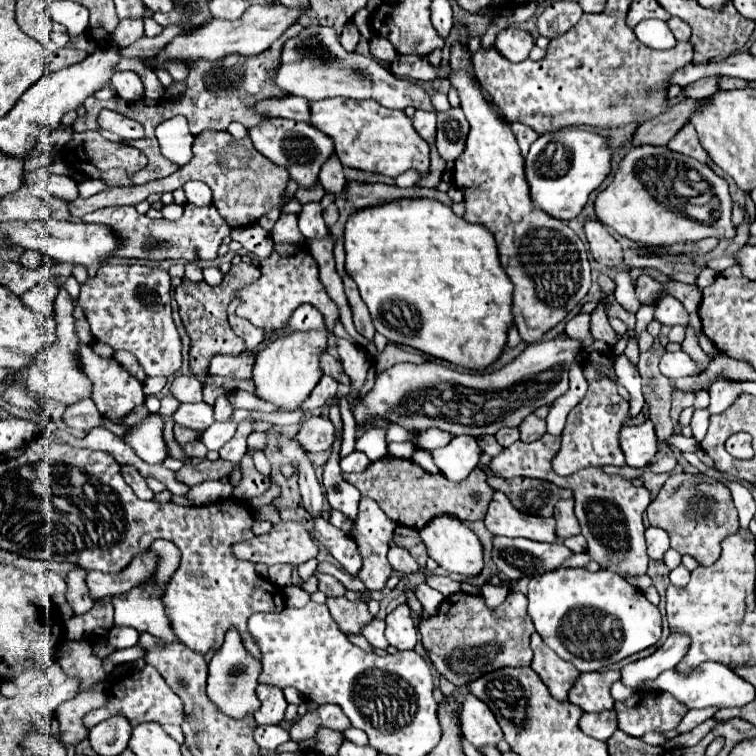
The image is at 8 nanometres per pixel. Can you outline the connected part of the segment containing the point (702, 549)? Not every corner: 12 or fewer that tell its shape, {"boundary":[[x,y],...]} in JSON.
{"boundary":[[670,475],[646,515],[700,565],[738,531],[730,489]]}

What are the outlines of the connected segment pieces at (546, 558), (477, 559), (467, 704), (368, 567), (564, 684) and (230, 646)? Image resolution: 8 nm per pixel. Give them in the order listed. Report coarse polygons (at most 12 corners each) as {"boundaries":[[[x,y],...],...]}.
{"boundaries":[[[494,537],[508,579],[554,571],[572,555],[560,541]],[[448,513],[420,531],[428,557],[462,575],[482,571],[482,543]],[[466,695],[460,709],[464,737],[496,747],[504,733],[486,703]],[[362,497],[354,539],[370,591],[392,575],[386,553],[396,523]],[[530,637],[530,667],[554,699],[566,701],[580,671],[562,661],[544,641]],[[228,629],[208,665],[208,699],[232,719],[260,709],[262,663]]]}

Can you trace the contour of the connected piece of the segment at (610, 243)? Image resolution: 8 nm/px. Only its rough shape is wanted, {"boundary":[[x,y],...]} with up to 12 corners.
{"boundary":[[600,221],[584,233],[596,261],[622,267],[622,247]]}

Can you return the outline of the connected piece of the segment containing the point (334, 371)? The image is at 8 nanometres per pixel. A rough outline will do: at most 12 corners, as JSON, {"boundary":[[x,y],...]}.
{"boundary":[[320,355],[320,367],[338,383],[348,385],[340,361],[328,355]]}

